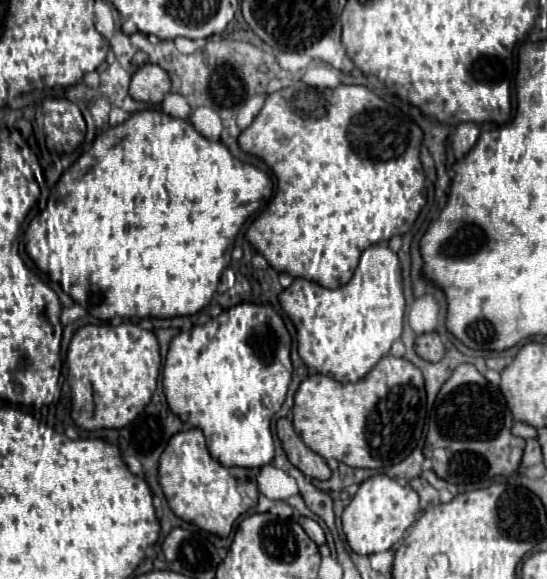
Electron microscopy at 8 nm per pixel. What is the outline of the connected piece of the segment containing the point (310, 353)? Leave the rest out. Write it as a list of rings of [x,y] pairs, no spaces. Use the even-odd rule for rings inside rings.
[[[371,245],[363,251],[353,279],[347,285],[339,289],[327,289],[307,279],[295,279],[293,285],[279,295],[279,303],[297,329],[299,355],[305,361],[305,365],[337,381],[359,381],[377,365],[381,357],[389,353],[393,341],[401,337],[405,297],[399,257],[387,245]]]

